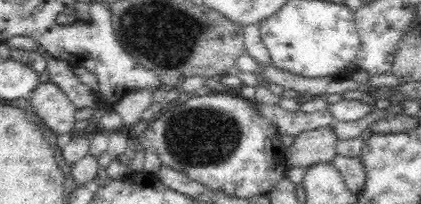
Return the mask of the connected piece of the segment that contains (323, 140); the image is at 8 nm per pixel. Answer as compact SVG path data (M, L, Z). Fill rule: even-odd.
M331 126L302 131L294 137L293 144L285 147L287 169L299 167L306 170L315 164L331 162L337 155L335 137Z

